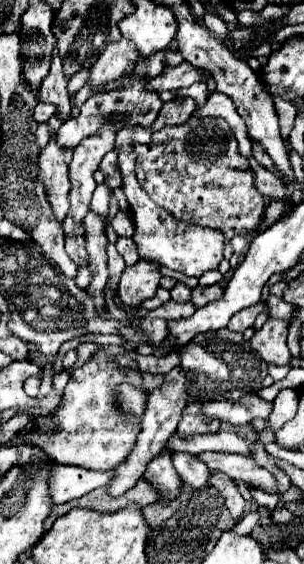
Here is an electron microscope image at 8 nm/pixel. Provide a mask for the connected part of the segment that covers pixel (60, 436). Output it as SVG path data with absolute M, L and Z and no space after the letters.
M98 351L82 367L72 371L70 383L64 389L64 405L48 417L58 423L56 433L32 433L18 437L32 439L36 447L52 455L60 465L76 465L92 471L112 471L114 467L118 467L118 463L122 463L122 459L126 459L126 455L132 451L140 431L140 423L134 415L118 411L112 391L120 383L142 387L142 377L140 371L132 369L126 369L124 373L118 363L112 363L106 357L108 355L104 351Z

